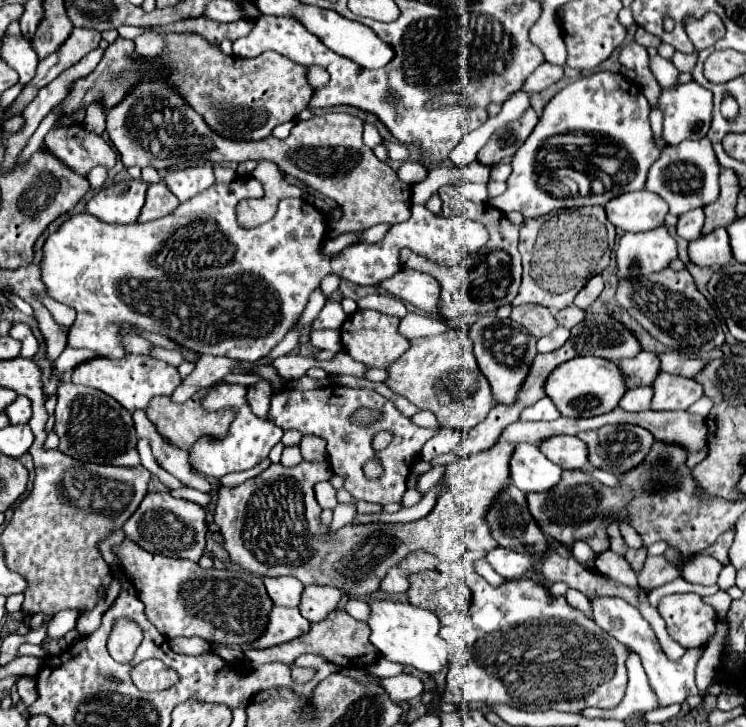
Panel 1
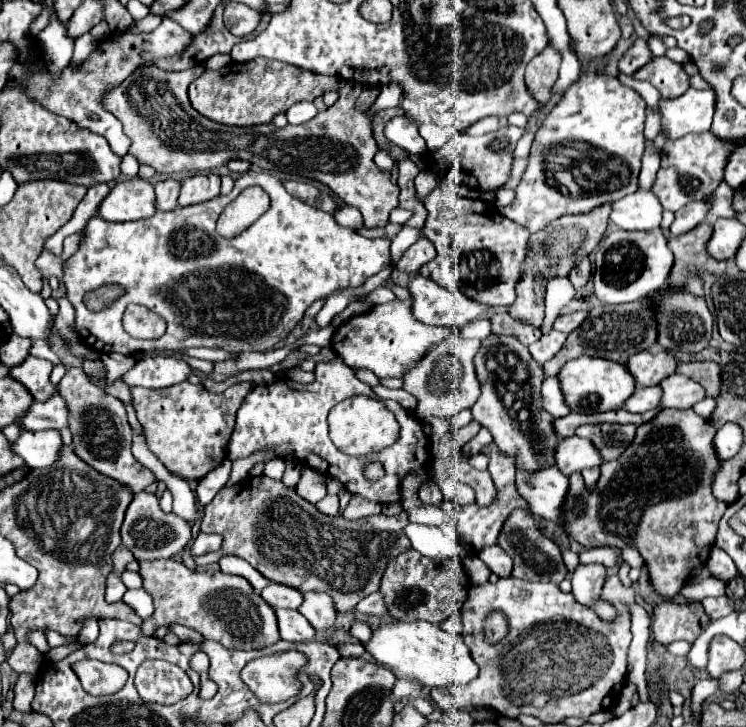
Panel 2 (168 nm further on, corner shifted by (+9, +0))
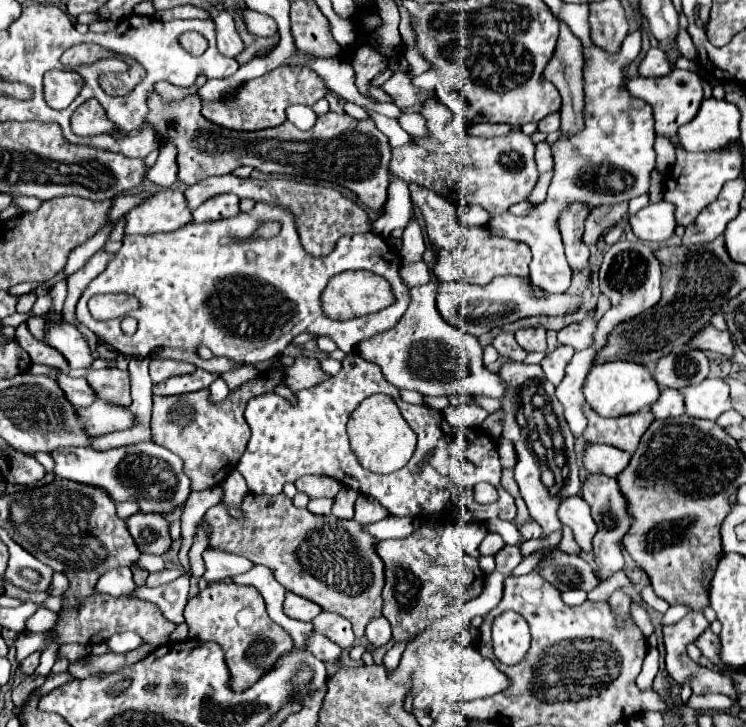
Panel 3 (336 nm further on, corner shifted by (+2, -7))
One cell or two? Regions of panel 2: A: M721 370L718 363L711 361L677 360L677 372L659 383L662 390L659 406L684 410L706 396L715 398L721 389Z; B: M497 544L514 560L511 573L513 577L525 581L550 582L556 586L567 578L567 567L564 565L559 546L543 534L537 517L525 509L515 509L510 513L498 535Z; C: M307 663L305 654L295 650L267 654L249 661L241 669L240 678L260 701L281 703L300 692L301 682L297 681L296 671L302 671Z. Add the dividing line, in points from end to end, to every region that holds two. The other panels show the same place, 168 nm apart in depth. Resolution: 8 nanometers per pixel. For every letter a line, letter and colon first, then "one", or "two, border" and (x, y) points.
A: two, border (676, 372), (686, 374), (699, 382), (706, 395)
B: one
C: one

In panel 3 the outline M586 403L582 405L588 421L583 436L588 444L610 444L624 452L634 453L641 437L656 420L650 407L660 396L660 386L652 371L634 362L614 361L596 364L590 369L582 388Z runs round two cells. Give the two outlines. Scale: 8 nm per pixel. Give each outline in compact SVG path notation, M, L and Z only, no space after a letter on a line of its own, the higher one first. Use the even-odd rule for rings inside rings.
M614 361L596 364L590 369L582 388L586 404L599 416L618 418L650 409L660 396L660 386L652 371L634 362Z
M583 403L582 411L588 423L581 436L588 444L610 444L632 453L637 449L649 425L656 420L650 409L618 418L599 416L586 403Z

